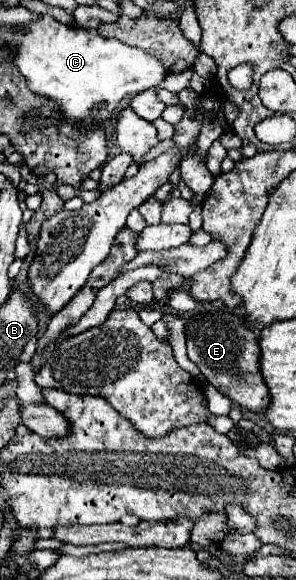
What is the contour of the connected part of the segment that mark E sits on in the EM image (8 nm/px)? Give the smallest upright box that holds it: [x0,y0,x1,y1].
[186,307,270,411]

